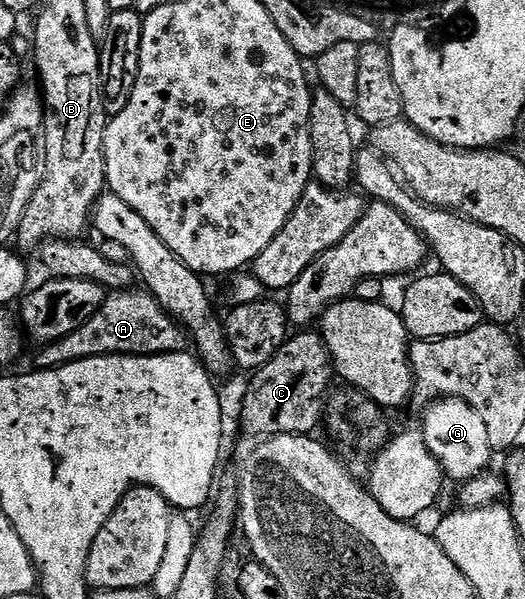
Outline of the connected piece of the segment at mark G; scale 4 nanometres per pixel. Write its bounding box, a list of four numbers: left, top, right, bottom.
[422,398,494,481]

